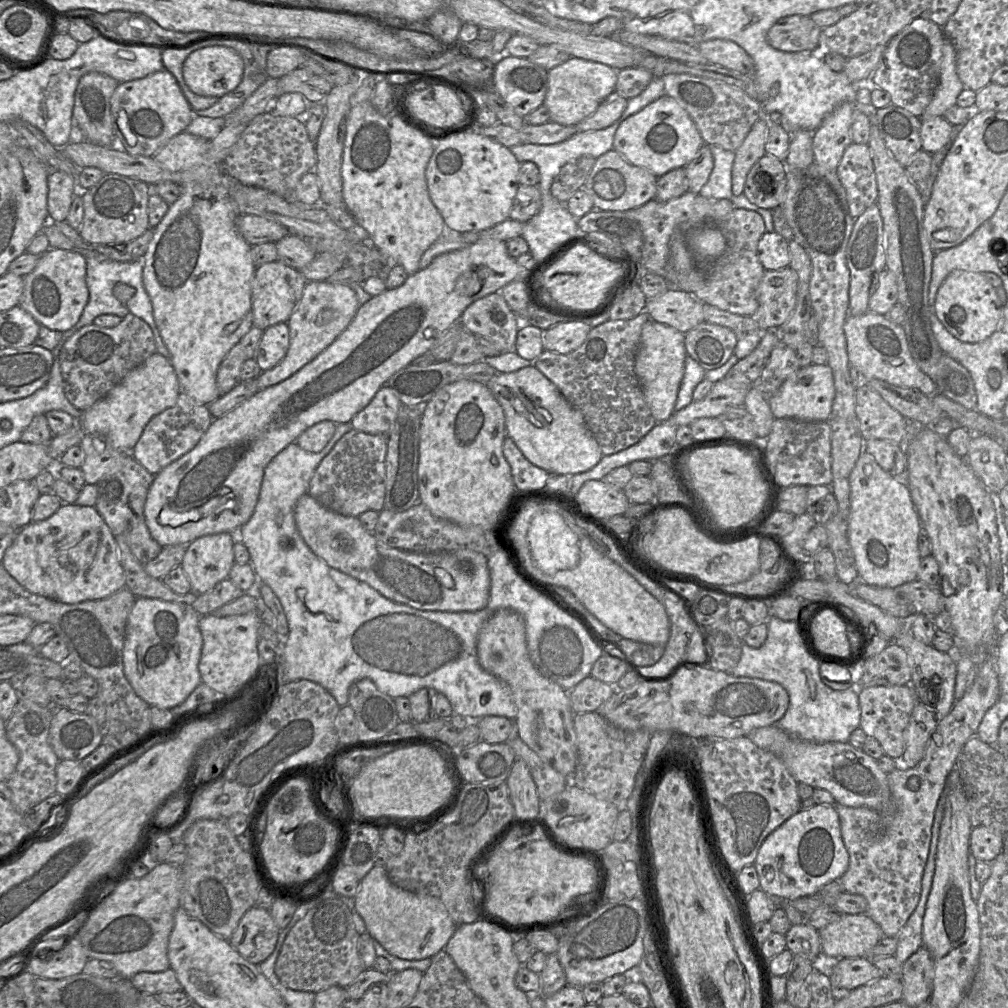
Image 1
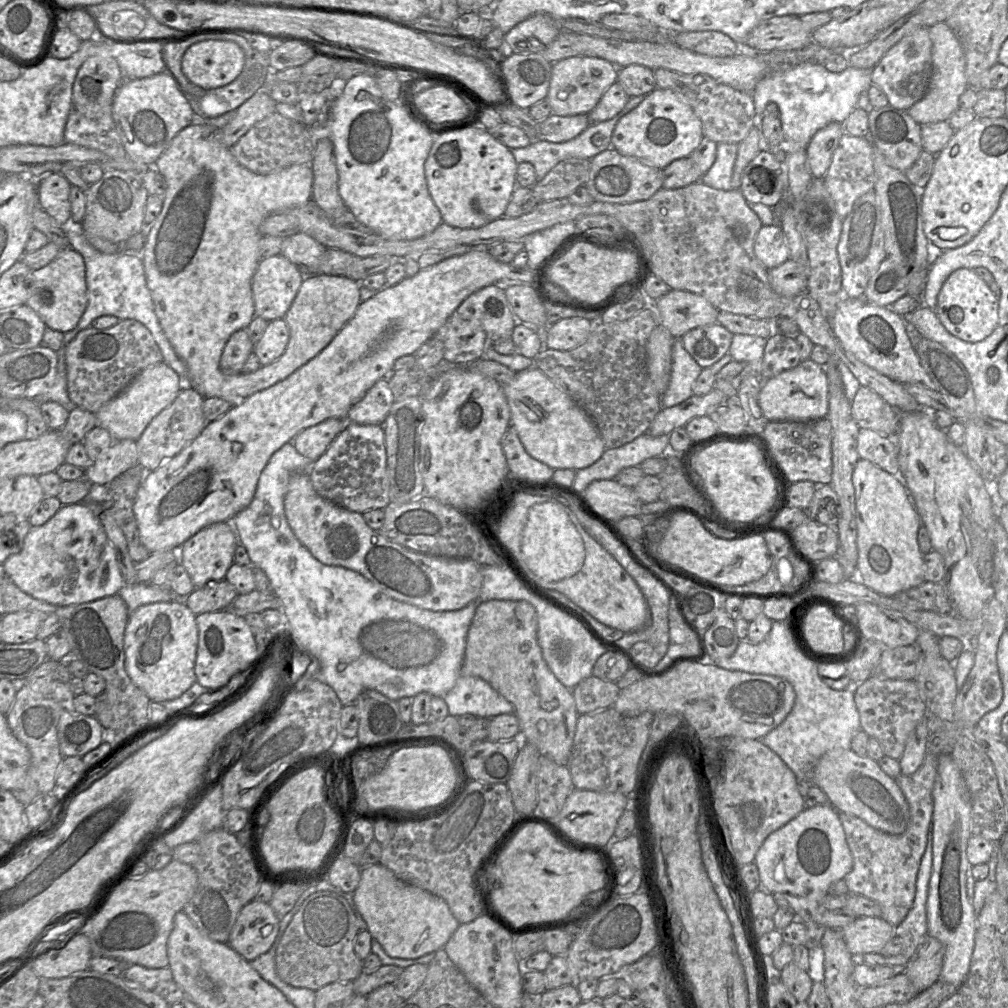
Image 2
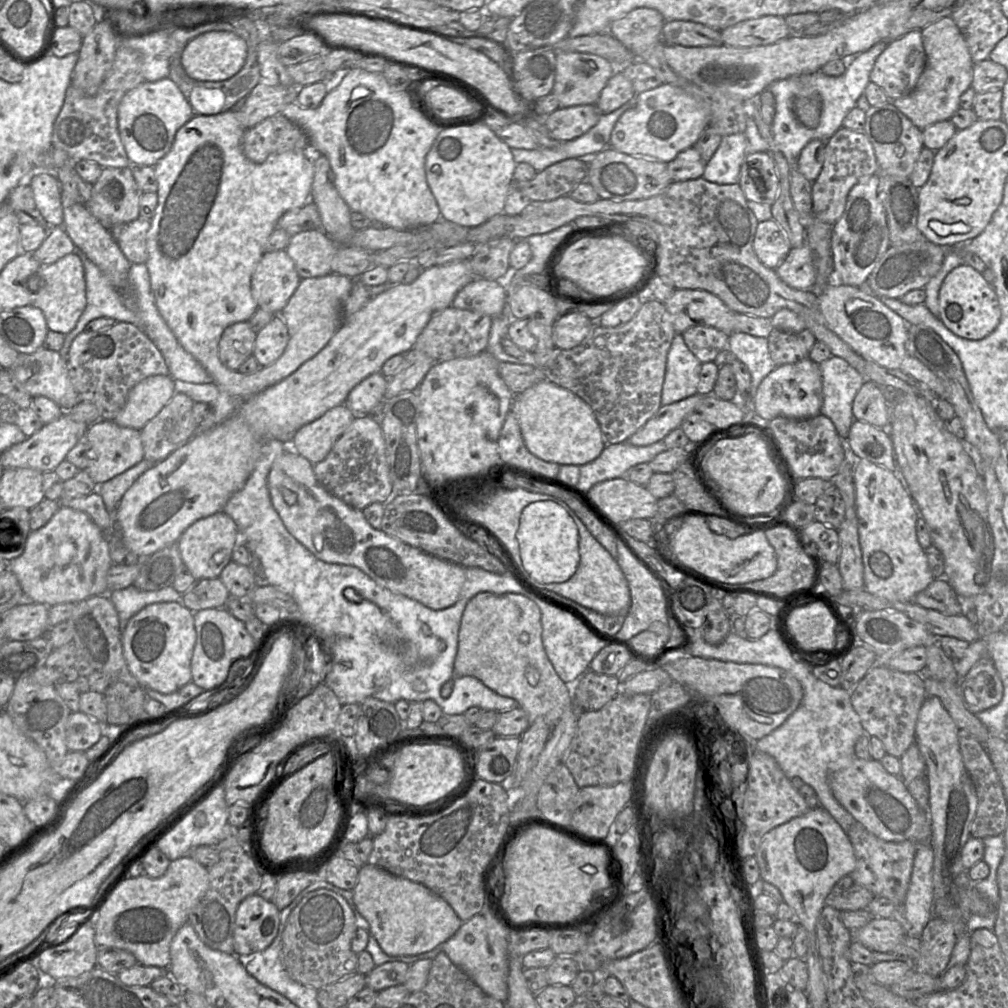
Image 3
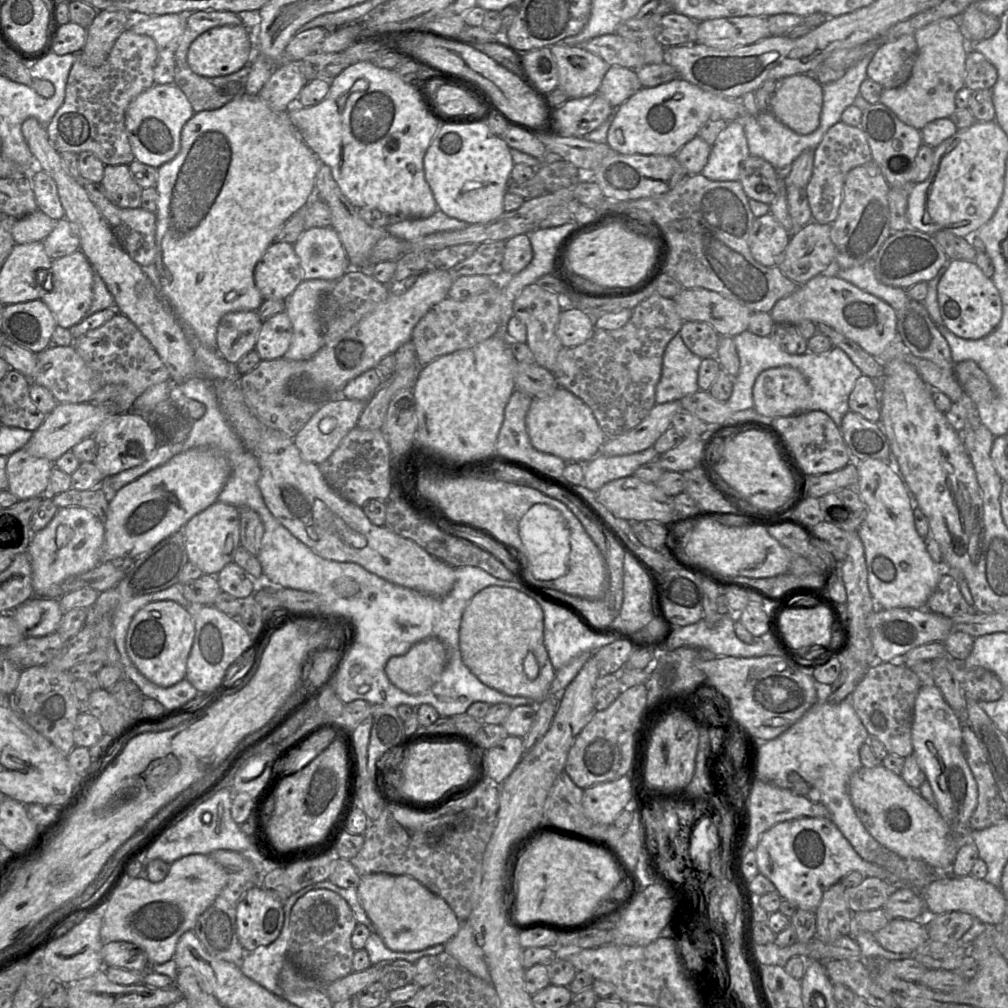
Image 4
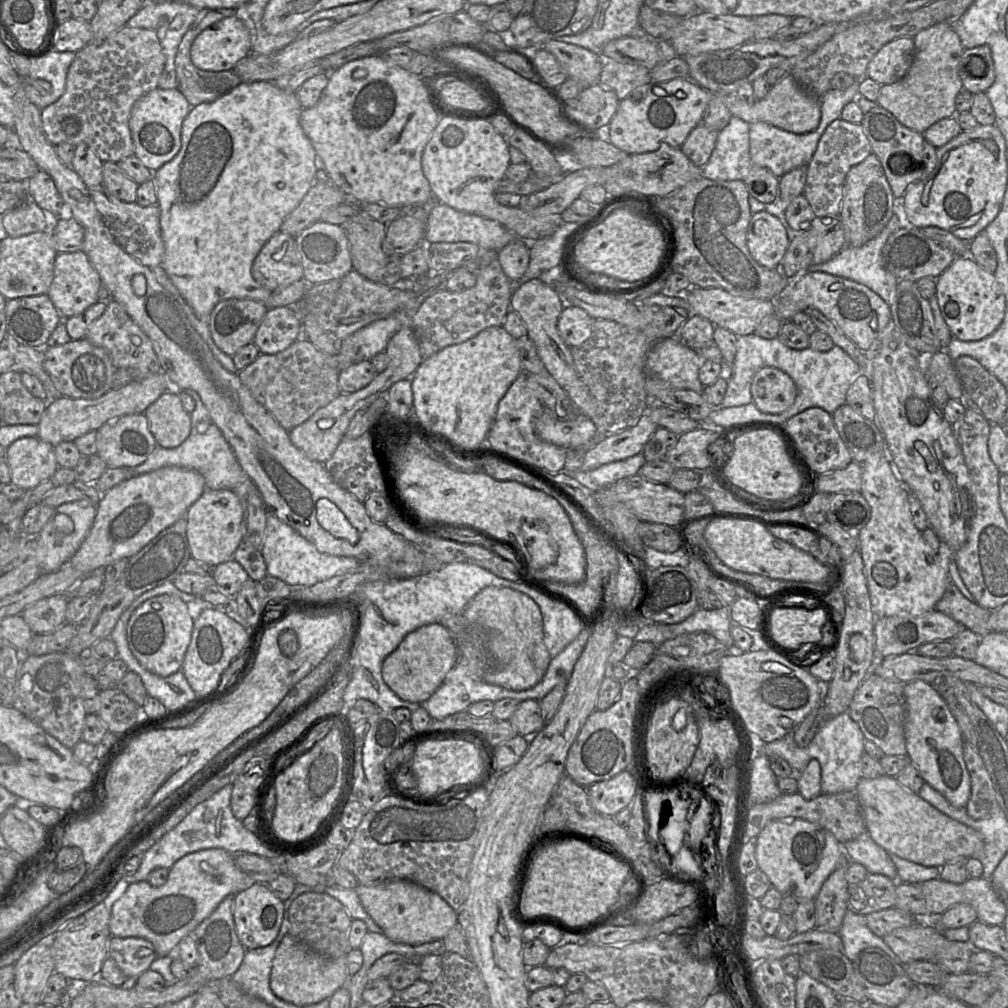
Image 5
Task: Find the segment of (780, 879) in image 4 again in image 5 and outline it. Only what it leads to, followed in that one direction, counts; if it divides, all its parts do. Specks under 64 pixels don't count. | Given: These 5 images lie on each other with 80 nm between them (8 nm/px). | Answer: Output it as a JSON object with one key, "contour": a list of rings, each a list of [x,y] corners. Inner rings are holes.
{"contour":[[[799,818],[768,822],[755,840],[755,857],[757,869],[768,877],[772,887],[783,896],[794,897],[798,902],[814,900],[829,875],[841,866],[848,867],[852,862],[844,852],[844,845],[838,842],[830,831],[816,823]]]}

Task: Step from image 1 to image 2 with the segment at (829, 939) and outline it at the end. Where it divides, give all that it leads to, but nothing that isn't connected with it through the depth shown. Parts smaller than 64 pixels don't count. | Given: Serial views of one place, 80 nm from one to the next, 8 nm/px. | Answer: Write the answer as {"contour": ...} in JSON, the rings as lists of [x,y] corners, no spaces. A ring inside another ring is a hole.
{"contour":[[[857,917],[843,927],[841,935],[856,959],[867,953],[880,953],[895,934],[895,927],[881,917]]]}

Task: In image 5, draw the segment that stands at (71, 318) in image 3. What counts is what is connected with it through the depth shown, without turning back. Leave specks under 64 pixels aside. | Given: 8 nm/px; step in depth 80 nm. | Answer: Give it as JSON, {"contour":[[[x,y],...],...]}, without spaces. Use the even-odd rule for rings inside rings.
{"contour":[[[84,251],[58,253],[54,263],[54,280],[47,295],[63,320],[83,314],[98,303],[102,287],[101,278]]]}

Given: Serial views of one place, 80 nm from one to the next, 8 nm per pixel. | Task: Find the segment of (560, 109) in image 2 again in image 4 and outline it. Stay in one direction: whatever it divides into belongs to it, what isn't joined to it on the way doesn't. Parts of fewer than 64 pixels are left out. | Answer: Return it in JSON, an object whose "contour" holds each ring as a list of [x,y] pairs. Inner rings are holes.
{"contour":[[[554,44],[549,47],[557,63],[559,85],[569,99],[584,98],[598,92],[610,65],[577,46]]]}

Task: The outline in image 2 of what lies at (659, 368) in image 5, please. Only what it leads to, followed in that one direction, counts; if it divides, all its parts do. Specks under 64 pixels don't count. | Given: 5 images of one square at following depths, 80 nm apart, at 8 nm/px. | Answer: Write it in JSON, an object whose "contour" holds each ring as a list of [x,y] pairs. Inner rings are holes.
{"contour":[[[675,338],[670,380],[661,398],[661,407],[676,406],[693,396],[693,385],[702,370],[703,368],[684,348],[681,339]]]}

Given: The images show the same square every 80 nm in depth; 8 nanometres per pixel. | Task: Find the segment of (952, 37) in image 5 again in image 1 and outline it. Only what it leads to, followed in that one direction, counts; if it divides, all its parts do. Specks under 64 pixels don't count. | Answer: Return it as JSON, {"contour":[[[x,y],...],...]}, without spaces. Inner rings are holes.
{"contour":[[[946,37],[942,45],[942,53],[939,84],[921,118],[943,116],[949,108],[956,105],[959,94],[965,88],[957,74],[955,50]]]}

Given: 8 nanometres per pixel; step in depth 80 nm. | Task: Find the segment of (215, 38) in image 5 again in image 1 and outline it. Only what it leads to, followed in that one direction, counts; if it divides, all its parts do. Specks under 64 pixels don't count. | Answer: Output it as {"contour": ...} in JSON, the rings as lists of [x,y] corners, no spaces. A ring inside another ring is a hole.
{"contour":[[[215,45],[193,51],[184,61],[182,73],[190,90],[201,96],[222,97],[241,82],[242,57],[234,49]]]}

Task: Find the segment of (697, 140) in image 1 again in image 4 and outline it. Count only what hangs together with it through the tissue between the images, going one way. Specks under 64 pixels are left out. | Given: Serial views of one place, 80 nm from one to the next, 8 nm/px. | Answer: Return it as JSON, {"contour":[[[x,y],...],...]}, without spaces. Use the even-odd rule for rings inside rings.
{"contour":[[[682,79],[660,84],[653,88],[641,88],[623,104],[616,108],[616,115],[607,133],[607,144],[615,152],[623,155],[663,155],[674,156],[687,142],[698,135],[702,125],[708,120],[723,119],[734,121],[748,114],[740,98],[726,98],[702,90]]]}

